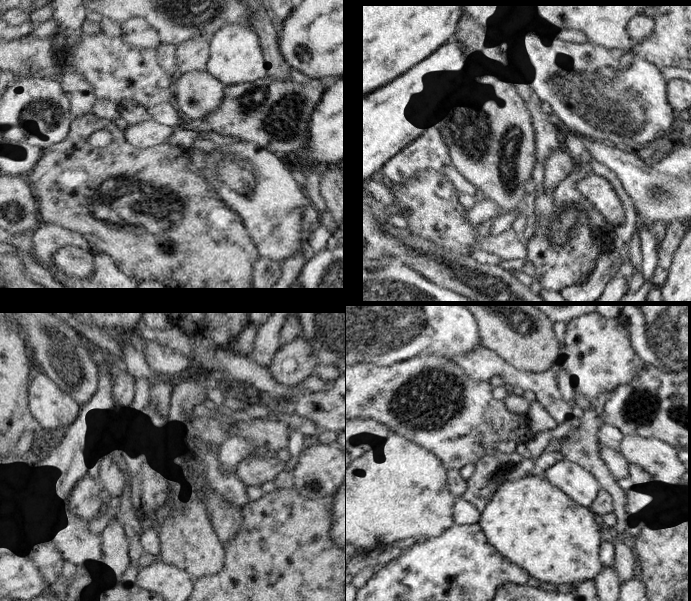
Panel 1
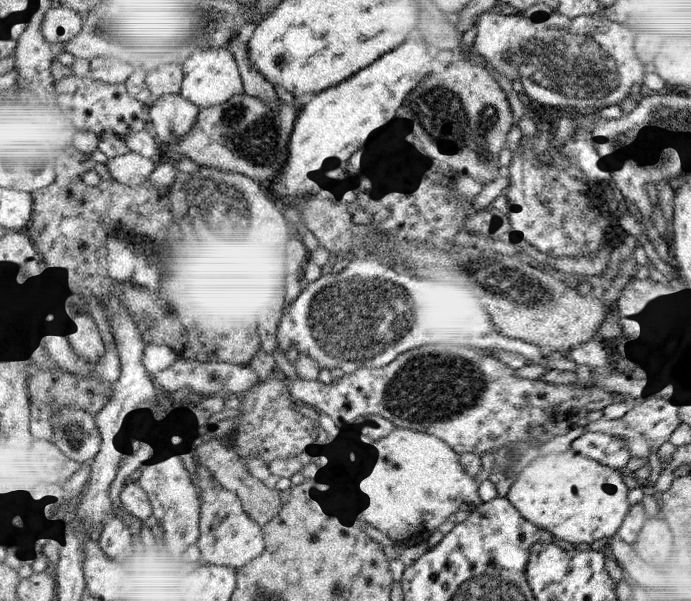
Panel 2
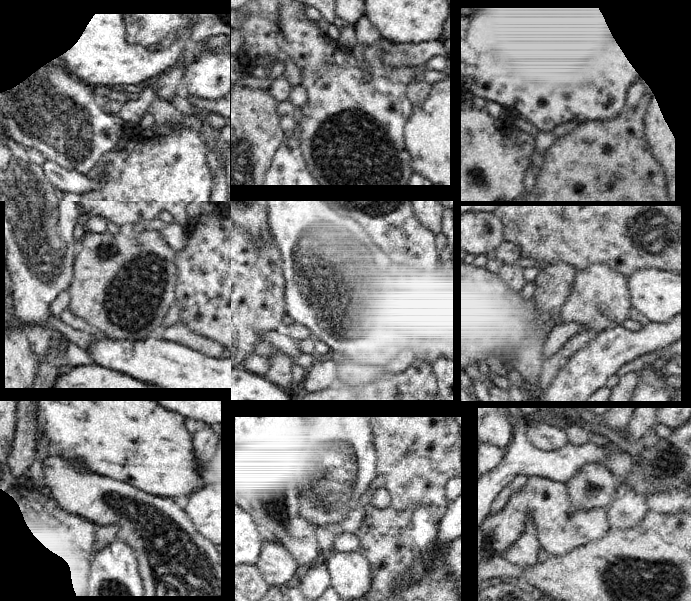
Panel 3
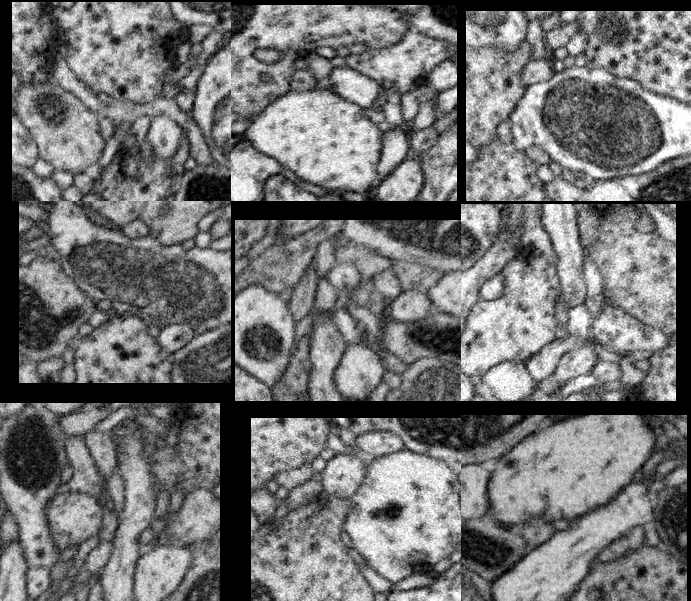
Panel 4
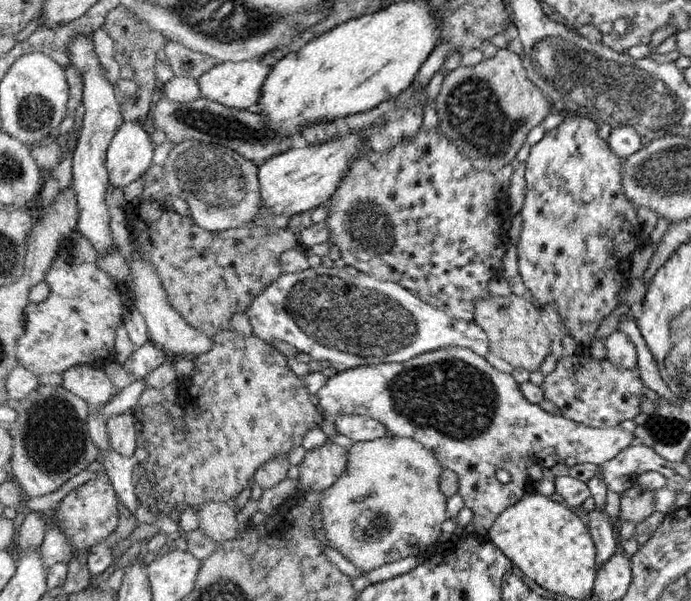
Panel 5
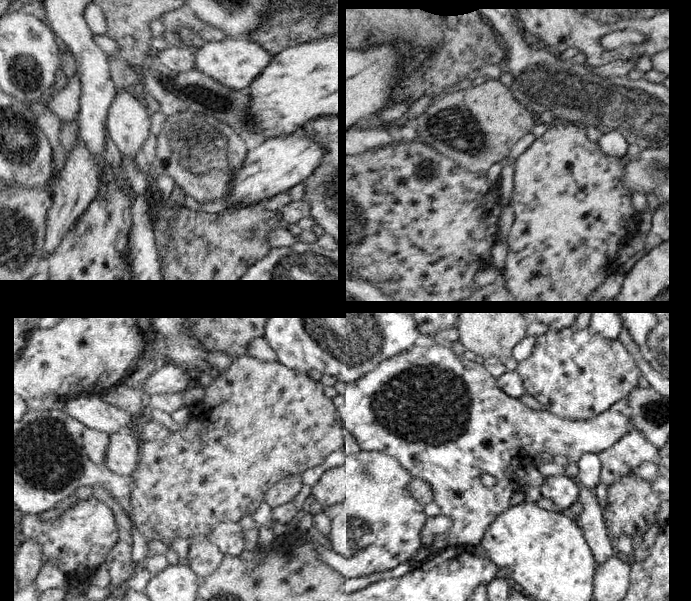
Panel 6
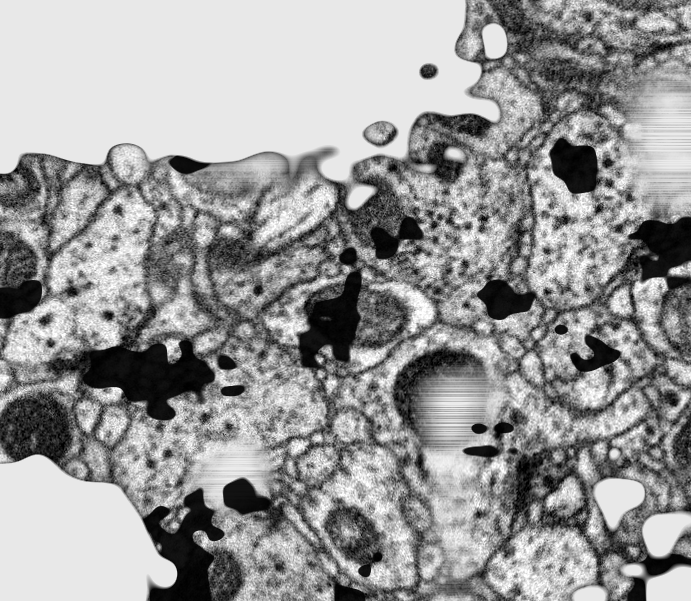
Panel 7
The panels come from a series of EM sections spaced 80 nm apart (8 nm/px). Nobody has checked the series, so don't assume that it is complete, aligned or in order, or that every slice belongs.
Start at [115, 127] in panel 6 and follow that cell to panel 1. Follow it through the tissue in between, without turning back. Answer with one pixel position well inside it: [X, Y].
[147, 135]

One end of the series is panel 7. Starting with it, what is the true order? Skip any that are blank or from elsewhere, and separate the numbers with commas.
7, 6, 5, 4, 3, 2, 1

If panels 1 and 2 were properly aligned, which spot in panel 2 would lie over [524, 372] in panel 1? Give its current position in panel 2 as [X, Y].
[557, 350]

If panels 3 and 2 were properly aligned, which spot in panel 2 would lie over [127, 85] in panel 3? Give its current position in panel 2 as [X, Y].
[672, 225]

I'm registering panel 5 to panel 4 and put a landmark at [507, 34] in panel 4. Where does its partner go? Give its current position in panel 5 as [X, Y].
[249, 222]

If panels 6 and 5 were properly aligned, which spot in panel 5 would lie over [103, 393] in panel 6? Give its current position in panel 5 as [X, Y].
[103, 366]

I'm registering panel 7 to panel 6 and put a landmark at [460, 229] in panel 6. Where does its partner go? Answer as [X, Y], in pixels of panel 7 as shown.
[483, 223]

